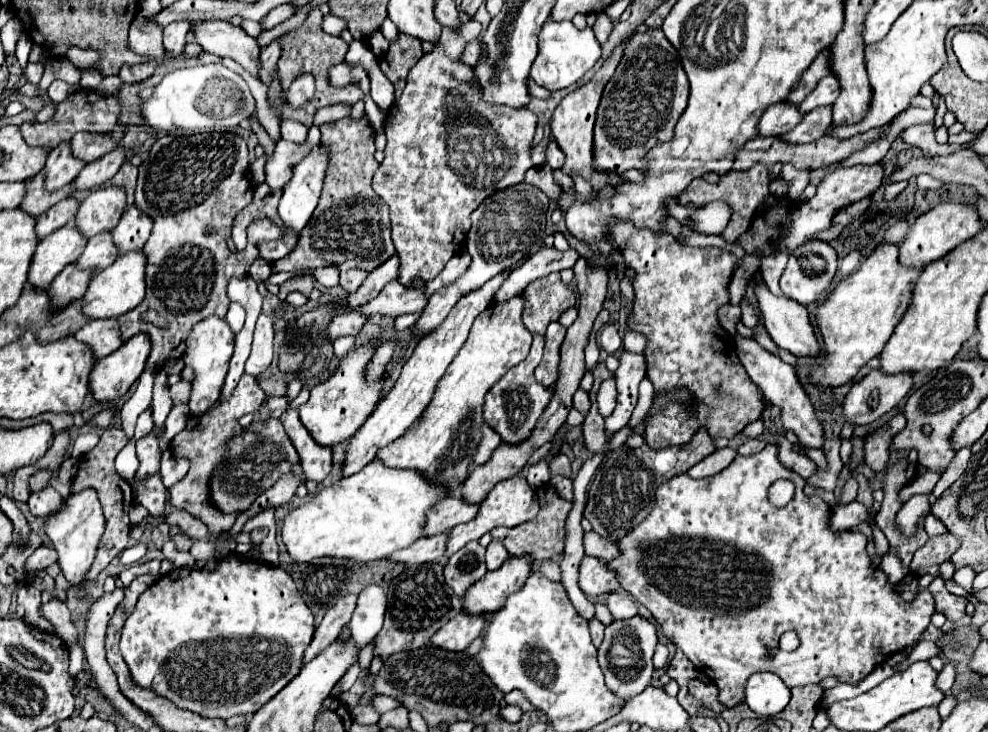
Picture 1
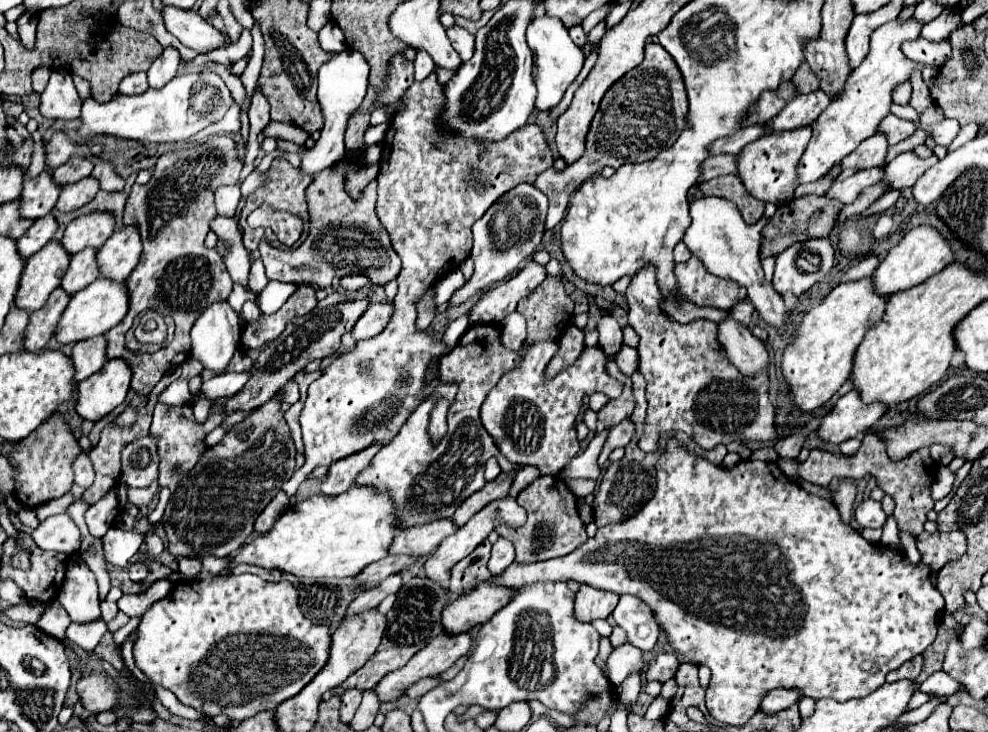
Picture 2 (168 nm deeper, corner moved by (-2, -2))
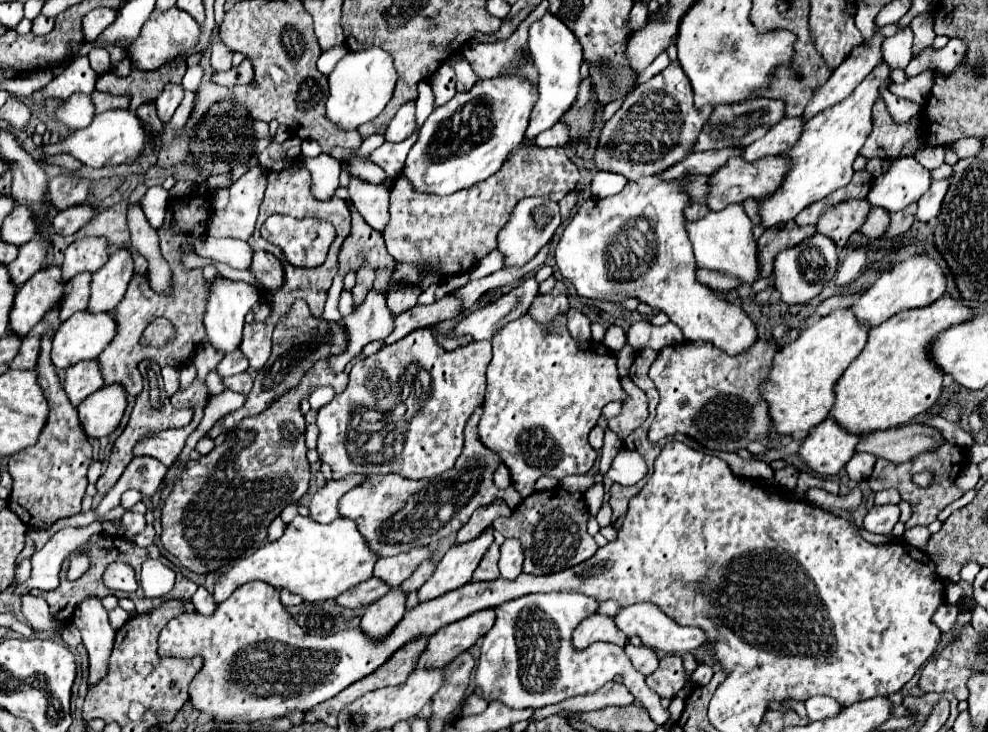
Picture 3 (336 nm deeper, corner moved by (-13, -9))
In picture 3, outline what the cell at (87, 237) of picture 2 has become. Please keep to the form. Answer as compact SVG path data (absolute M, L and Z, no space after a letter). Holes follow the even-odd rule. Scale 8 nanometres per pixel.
M83 237L67 247L61 277L67 283L83 271L95 273L107 263L107 259L107 241L103 237Z

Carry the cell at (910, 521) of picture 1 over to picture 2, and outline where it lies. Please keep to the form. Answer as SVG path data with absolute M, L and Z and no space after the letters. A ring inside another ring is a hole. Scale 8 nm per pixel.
M942 466L942 468L938 470L936 482L934 482L934 486L932 486L932 500L944 498L944 496L952 490L952 482L954 482L954 474L952 474L946 466Z

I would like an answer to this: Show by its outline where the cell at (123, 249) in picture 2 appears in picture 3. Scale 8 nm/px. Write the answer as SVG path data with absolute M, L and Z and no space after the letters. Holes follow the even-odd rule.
M117 249L91 279L91 295L87 311L113 313L117 303L123 299L131 277L133 277L131 253L127 249Z

